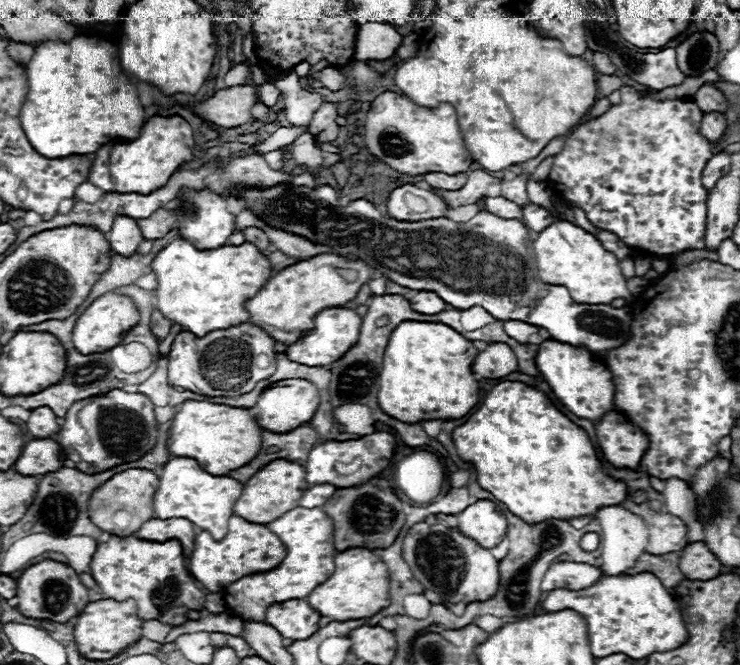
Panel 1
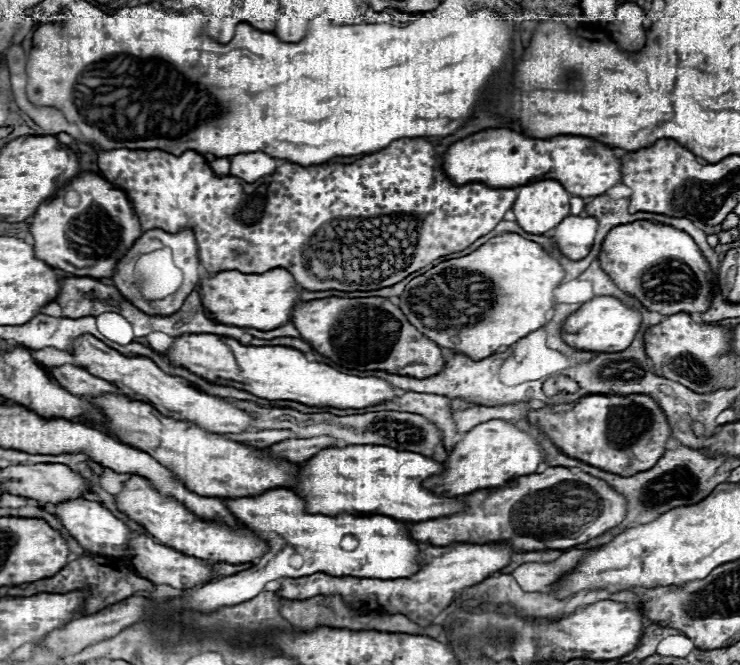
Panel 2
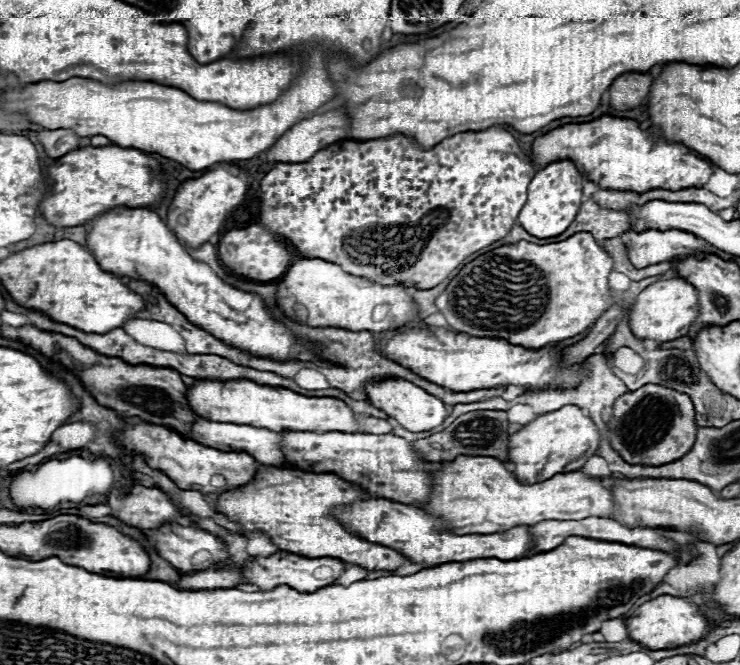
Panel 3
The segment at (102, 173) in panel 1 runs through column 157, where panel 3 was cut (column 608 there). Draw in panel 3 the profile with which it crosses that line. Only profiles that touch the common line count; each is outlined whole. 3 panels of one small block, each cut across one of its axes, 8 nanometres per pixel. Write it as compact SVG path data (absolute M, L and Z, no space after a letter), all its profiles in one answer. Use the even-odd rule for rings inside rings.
M602 116L584 124L564 124L536 138L530 148L532 164L552 164L558 160L570 160L580 174L606 190L644 192L664 186L664 190L682 190L688 186L704 186L714 174L714 164L700 158L696 152L682 144L668 144L662 138L652 140L648 128L636 120L622 120L614 116Z

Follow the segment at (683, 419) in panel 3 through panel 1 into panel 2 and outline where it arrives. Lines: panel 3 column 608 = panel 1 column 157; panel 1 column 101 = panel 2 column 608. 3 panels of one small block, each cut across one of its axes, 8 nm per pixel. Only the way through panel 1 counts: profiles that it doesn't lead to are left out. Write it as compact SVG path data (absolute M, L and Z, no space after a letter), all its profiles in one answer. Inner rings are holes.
M592 394L572 404L530 410L526 420L540 426L542 434L546 434L570 458L620 476L632 476L652 468L662 458L664 446L670 440L670 424L666 422L662 408L644 394Z

